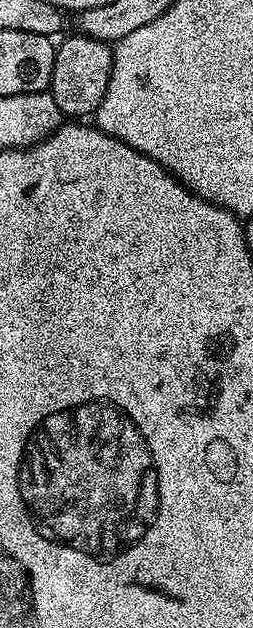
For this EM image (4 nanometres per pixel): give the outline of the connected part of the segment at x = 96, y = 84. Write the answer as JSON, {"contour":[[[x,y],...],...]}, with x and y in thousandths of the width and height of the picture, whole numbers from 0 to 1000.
{"contour":[[[285,56],[221,72],[217,105],[202,111],[186,143],[217,156],[217,169],[233,169],[245,186],[352,188],[379,180],[391,162],[407,162],[407,150],[423,150],[423,137],[439,131],[447,78],[403,64]]]}

